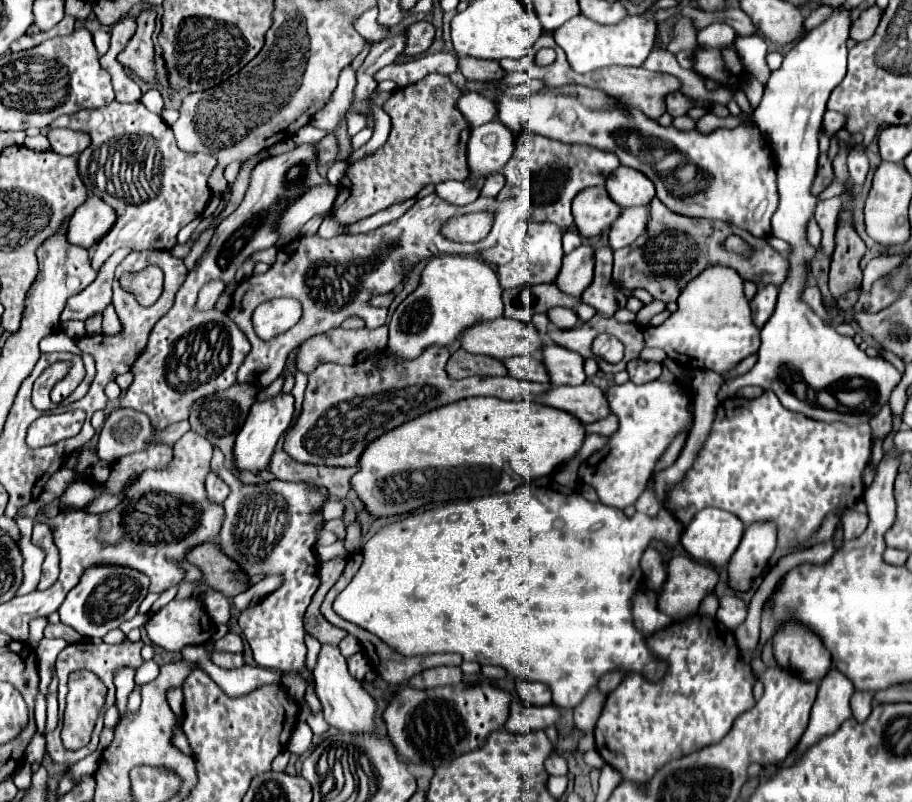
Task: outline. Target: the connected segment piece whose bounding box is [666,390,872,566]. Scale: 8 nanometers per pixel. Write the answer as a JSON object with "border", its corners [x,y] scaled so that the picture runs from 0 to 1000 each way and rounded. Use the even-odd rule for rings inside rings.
{"border":[[[840,486],[831,496],[803,494],[787,504],[785,521],[781,529],[781,541],[776,551],[768,559],[763,576],[750,591],[750,601],[741,606],[737,621],[732,621],[730,636],[743,646],[748,656],[754,656],[759,643],[772,633],[789,633],[809,643],[816,656],[829,651],[851,653],[853,681],[846,691],[846,703],[857,693],[864,693],[873,681],[884,681],[884,676],[897,663],[901,648],[914,633],[934,633],[947,616],[945,586],[954,576],[956,536],[952,529],[928,531],[923,526],[897,526],[877,514],[862,511],[846,486]]]}

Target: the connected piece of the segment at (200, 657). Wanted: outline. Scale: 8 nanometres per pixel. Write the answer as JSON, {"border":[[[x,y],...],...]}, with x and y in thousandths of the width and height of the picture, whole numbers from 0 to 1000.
{"border":[[[204,805],[200,810],[200,818],[208,825],[219,828],[219,833],[250,865],[250,868],[268,868],[274,865],[276,860],[289,855],[289,853],[300,853],[307,850],[309,840],[300,835],[292,835],[285,830],[268,830],[261,835],[246,835],[237,828],[232,828],[230,818],[224,815],[224,805]]]}

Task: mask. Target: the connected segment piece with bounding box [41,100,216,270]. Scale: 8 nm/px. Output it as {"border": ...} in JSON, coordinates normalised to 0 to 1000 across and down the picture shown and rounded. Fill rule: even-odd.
{"border":[[[125,125],[105,137],[66,145],[45,166],[50,170],[57,160],[92,162],[101,170],[101,180],[88,192],[88,214],[96,232],[103,232],[101,239],[121,254],[129,269],[125,284],[107,302],[101,319],[103,337],[110,337],[125,312],[136,307],[145,312],[186,312],[193,307],[193,292],[224,264],[232,244],[228,219],[237,200],[230,192],[200,190],[193,182],[186,157],[156,127],[132,130]],[[105,214],[114,214],[112,232],[101,222]]]}

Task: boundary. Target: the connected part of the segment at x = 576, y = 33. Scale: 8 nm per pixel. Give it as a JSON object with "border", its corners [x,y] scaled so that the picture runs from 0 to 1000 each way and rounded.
{"border":[[[634,17],[632,22],[623,25],[618,32],[610,35],[605,45],[610,55],[621,65],[627,87],[643,92],[643,90],[664,85],[664,82],[675,82],[675,80],[678,82],[704,82],[719,50],[719,30],[704,20],[689,20],[680,25],[678,30],[660,32]]]}

